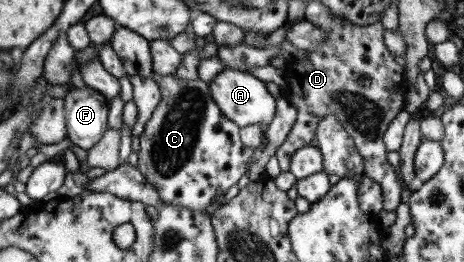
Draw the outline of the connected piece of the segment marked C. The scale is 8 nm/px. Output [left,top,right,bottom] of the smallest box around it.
[137,72,255,211]

